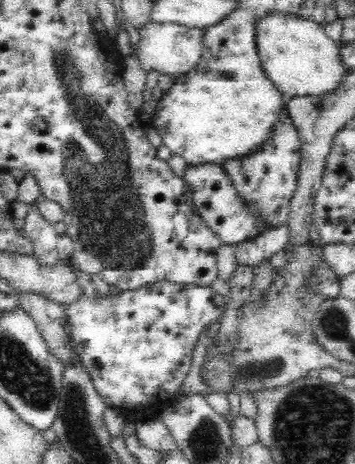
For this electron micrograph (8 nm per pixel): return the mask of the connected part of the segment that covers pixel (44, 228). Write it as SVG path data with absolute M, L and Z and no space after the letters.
M34 201L30 203L29 212L24 220L22 229L25 231L25 237L32 241L35 250L33 256L39 260L41 265L60 263L56 246L60 235L55 231L54 224L49 223L40 214Z

